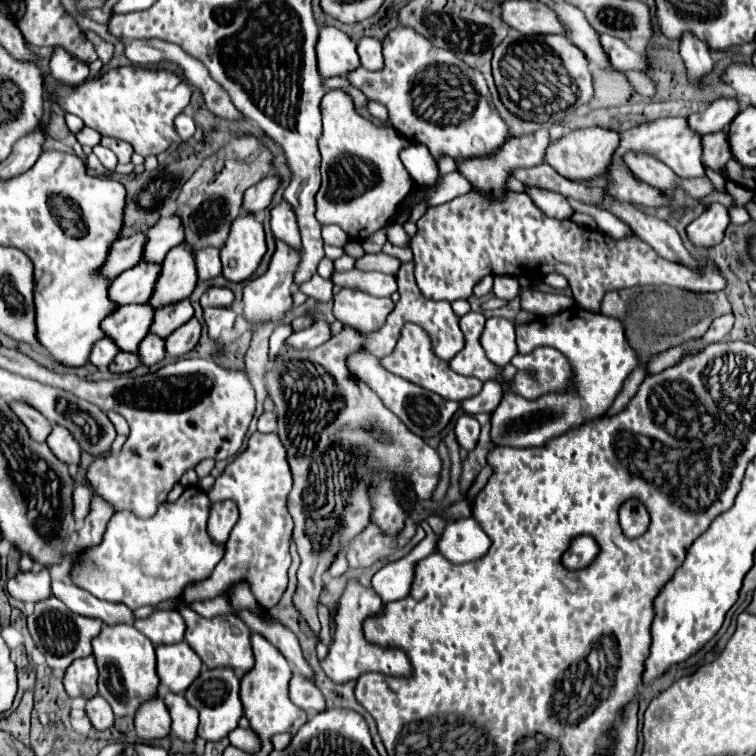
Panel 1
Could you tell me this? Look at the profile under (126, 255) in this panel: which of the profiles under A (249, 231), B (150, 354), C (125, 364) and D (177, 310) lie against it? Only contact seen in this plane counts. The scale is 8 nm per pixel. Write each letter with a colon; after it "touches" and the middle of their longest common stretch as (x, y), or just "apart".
A: apart
B: apart
C: apart
D: apart

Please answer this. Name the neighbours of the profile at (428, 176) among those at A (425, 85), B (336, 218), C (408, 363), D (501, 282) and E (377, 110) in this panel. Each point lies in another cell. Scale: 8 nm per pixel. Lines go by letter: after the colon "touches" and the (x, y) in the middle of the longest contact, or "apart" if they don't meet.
A: touches (427, 150)
B: touches (404, 165)
C: apart
D: apart
E: apart

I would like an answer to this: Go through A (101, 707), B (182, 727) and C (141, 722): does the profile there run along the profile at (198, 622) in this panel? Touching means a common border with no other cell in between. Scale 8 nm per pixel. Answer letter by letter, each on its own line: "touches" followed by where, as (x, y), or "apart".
A: apart
B: apart
C: apart

